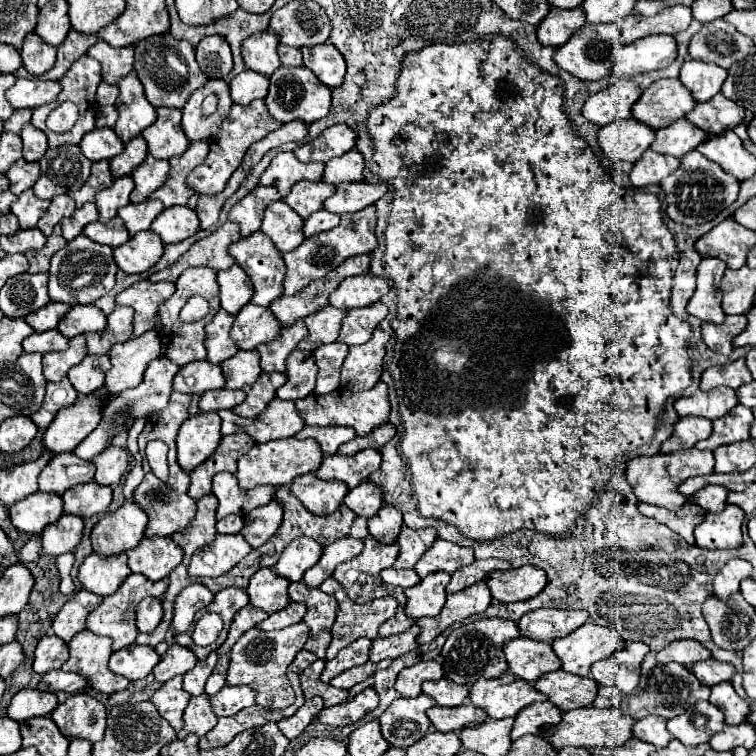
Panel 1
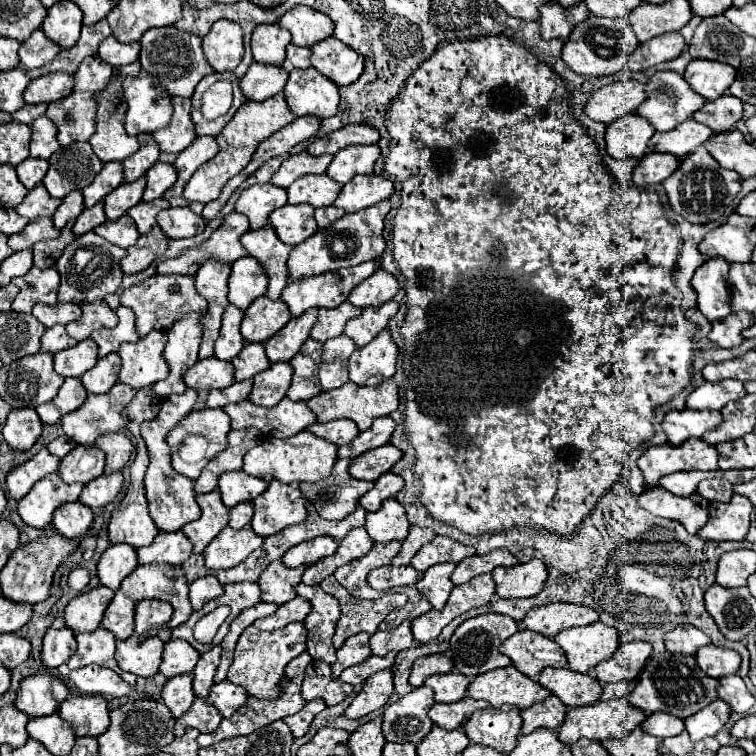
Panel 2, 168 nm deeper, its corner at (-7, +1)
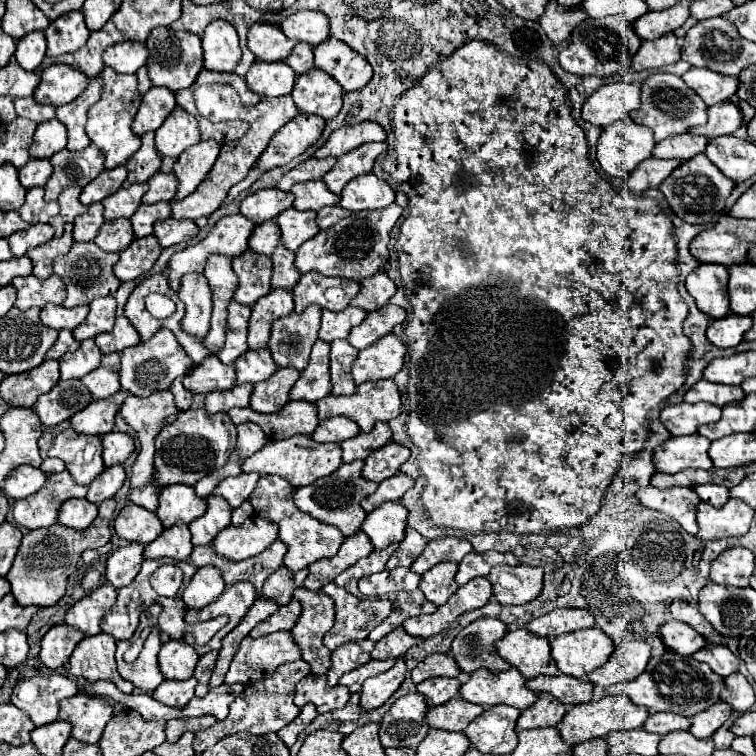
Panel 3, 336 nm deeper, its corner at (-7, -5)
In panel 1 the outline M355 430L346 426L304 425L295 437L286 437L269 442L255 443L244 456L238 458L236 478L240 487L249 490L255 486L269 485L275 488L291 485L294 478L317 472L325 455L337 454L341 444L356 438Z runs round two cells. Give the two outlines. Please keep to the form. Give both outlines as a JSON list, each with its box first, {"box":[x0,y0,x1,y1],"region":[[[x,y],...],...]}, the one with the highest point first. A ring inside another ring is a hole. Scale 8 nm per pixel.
[{"box":[295,425,356,455],"region":[[[304,425],[300,432],[295,434],[295,437],[300,440],[306,438],[314,438],[318,441],[325,455],[337,454],[341,444],[350,442],[356,438],[355,430],[346,426],[308,426]]]},{"box":[235,437,325,490],"region":[[[286,437],[270,440],[269,442],[255,443],[244,456],[238,458],[235,475],[240,487],[246,490],[262,485],[277,488],[291,485],[294,478],[302,476],[302,474],[316,473],[324,458],[325,454],[314,438],[300,440],[297,437]]]}]

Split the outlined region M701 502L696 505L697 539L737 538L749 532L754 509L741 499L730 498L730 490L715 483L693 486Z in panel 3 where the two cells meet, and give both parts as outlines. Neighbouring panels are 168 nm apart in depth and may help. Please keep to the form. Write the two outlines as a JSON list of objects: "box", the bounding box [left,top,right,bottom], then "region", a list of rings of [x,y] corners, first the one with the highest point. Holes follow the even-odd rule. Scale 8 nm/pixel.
[{"box":[693,483,730,507],"region":[[[715,483],[697,484],[697,486],[693,486],[693,490],[701,500],[714,505],[714,507],[721,507],[730,499],[729,488]]]},{"box":[696,498,754,539],"region":[[[730,498],[721,507],[706,501],[696,505],[697,539],[737,538],[749,532],[754,509],[741,499]]]}]

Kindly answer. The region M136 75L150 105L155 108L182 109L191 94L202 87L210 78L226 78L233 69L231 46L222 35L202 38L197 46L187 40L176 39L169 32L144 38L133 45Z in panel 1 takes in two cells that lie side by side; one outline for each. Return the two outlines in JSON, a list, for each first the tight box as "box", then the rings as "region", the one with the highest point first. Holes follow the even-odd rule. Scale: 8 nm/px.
[{"box":[133,32,209,109],"region":[[[169,32],[144,38],[133,45],[136,75],[150,105],[155,108],[182,109],[191,94],[209,80],[195,60],[195,46],[187,40],[176,39]]]},{"box":[195,35,233,79],"region":[[[222,35],[202,38],[195,46],[195,60],[209,79],[226,78],[233,69],[231,46]]]}]

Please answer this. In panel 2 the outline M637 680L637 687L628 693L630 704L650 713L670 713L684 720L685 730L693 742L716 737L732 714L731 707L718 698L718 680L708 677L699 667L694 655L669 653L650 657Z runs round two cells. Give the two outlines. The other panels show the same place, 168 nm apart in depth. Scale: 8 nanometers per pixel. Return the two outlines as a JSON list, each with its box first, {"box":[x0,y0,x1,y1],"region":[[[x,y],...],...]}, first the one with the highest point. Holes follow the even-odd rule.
[{"box":[628,652,718,720],"region":[[[665,652],[659,657],[650,657],[636,680],[637,687],[628,693],[629,702],[647,716],[665,712],[685,720],[718,698],[718,680],[703,672],[694,655]]]},{"box":[684,698,731,742],"region":[[[717,698],[693,716],[687,717],[684,720],[685,730],[688,731],[693,742],[707,737],[716,737],[717,733],[724,728],[725,723],[729,721],[731,712],[731,707]]]}]

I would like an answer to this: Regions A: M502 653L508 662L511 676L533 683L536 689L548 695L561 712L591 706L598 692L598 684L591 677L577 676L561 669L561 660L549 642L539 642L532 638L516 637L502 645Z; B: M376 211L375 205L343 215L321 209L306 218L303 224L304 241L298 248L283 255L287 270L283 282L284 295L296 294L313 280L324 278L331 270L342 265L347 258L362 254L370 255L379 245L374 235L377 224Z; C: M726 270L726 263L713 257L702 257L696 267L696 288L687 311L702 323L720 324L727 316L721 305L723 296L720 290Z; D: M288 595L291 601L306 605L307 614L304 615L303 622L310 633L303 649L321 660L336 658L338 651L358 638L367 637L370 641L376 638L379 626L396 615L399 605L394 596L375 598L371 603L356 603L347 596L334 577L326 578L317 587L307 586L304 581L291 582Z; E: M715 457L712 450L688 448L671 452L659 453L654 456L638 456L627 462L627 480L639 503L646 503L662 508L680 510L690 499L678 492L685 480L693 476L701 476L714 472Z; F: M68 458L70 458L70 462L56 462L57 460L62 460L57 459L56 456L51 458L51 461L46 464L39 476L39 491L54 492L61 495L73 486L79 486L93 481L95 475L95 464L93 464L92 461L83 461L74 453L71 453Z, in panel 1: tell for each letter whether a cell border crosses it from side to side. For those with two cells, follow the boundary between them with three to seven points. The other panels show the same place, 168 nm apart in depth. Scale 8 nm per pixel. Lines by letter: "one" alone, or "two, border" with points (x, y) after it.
A: two, border (561, 669), (548, 671), (533, 683)
B: two, border (341, 215), (339, 221), (333, 227), (304, 237)
C: one
D: two, border (316, 587), (328, 592), (335, 599), (337, 606), (325, 659)
E: one
F: one

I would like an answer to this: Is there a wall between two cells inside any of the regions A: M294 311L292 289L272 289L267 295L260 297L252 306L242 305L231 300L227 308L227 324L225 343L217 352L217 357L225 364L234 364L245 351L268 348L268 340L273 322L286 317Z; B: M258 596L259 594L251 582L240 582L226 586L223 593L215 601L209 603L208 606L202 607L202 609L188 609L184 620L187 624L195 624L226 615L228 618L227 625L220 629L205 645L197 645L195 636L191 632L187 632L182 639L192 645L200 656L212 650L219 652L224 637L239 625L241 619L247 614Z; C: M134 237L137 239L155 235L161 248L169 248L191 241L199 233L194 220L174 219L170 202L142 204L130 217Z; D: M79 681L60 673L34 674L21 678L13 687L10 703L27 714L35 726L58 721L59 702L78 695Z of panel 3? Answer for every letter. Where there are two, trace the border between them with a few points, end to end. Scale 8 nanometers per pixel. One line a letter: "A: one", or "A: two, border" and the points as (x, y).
A: two, border (252, 306), (246, 339), (249, 348)
B: one
C: two, border (172, 216), (158, 220), (152, 226), (153, 233)
D: one

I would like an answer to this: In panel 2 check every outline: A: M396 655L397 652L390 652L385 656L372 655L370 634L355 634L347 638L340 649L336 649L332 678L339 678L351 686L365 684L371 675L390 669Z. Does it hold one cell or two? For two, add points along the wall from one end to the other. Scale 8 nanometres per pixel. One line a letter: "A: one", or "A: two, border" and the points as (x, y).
A: two, border (371, 655), (357, 664), (348, 666), (339, 677)

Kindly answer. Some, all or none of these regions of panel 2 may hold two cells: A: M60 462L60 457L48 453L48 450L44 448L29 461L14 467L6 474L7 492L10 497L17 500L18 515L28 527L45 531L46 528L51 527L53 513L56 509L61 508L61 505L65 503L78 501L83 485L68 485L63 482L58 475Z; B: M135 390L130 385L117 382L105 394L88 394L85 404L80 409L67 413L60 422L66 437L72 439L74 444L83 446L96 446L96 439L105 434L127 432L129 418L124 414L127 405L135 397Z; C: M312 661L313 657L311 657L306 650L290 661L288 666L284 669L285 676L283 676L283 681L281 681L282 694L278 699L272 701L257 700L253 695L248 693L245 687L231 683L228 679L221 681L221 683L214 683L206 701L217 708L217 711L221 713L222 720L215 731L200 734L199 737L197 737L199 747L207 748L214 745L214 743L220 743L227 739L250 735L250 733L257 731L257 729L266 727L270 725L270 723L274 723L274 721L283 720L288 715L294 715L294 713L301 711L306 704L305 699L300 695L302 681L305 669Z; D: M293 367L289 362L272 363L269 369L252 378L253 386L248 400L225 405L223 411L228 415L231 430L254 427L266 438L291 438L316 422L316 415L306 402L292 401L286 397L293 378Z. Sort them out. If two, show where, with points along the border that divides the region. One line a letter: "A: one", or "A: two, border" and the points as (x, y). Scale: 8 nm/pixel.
A: two, border (57, 472), (51, 472), (41, 478), (17, 501)
B: one
C: two, border (249, 693), (246, 703), (229, 717), (222, 718)
D: two, border (285, 395), (273, 406), (260, 406), (247, 400)

